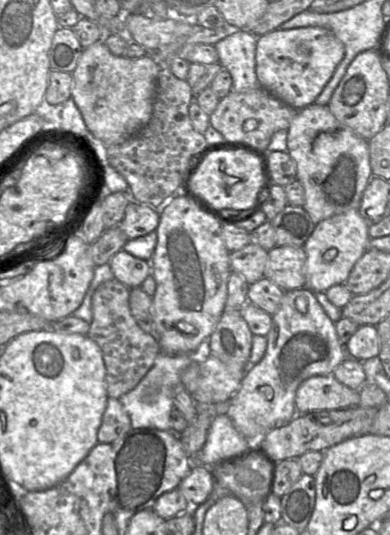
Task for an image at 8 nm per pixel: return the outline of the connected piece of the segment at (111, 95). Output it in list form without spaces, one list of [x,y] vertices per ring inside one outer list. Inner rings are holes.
[[[103,41],[82,50],[71,73],[71,98],[89,132],[106,146],[120,144],[141,131],[150,121],[159,67],[149,55],[140,58],[115,56]]]

